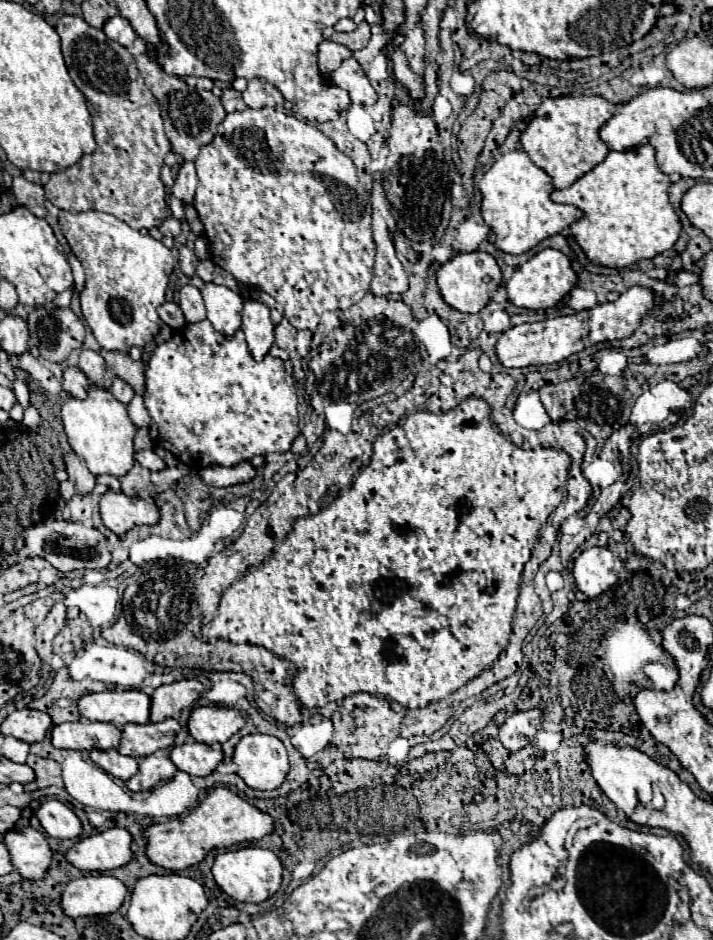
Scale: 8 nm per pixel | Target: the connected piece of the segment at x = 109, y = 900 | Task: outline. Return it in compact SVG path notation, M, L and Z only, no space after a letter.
M84 876L66 884L60 908L70 918L116 912L126 896L126 886L114 876Z

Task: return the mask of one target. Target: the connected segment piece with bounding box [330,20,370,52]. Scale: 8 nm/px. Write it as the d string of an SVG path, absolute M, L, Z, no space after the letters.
M364 20L364 22L360 22L360 24L356 26L354 32L334 32L334 34L330 36L330 40L332 40L332 42L338 42L338 44L342 44L342 46L346 46L346 48L350 48L352 52L354 52L354 50L360 50L360 48L364 48L364 46L368 44L368 40L370 40L370 26L368 26L368 22Z

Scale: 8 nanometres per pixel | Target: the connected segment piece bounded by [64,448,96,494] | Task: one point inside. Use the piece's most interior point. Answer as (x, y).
(85, 481)

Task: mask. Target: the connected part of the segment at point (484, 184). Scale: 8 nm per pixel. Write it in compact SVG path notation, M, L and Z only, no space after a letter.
M524 150L502 154L480 180L482 220L496 234L494 246L506 254L522 254L532 250L540 240L568 228L582 212L576 206L556 204L550 200L552 180L540 170Z

